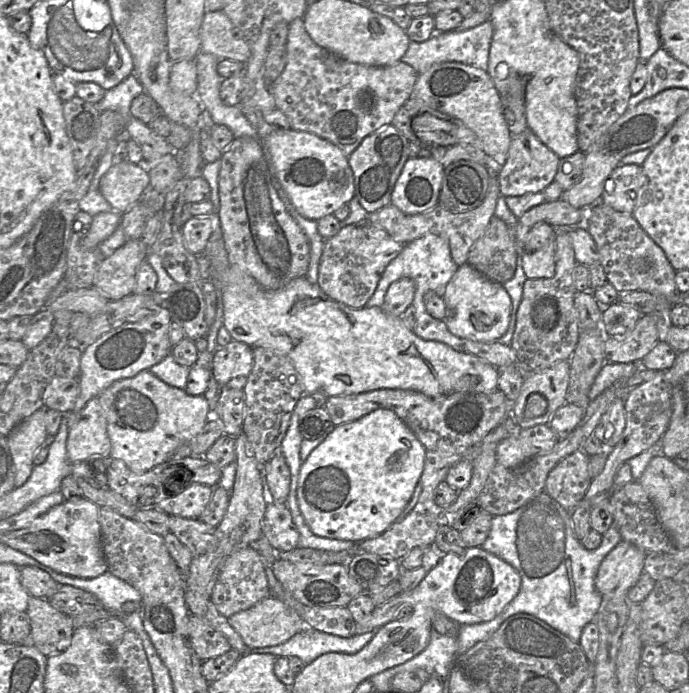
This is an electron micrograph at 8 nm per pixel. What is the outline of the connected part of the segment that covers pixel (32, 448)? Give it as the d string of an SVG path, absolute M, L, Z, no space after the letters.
M46 408L35 411L32 415L20 422L8 435L8 446L14 463L15 488L21 487L30 477L34 467L34 456L40 447L47 441L49 435L46 429Z

